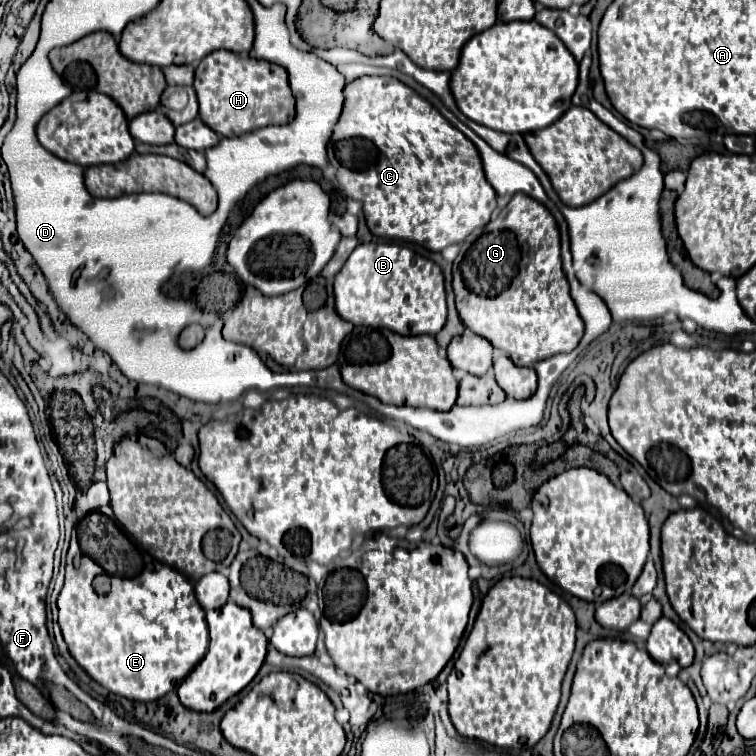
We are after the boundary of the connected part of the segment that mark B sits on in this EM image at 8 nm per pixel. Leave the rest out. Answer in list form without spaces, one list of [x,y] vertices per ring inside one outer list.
[[[358,244],[334,278],[336,312],[356,326],[384,326],[396,334],[438,334],[446,324],[444,276],[432,260],[396,244]]]

